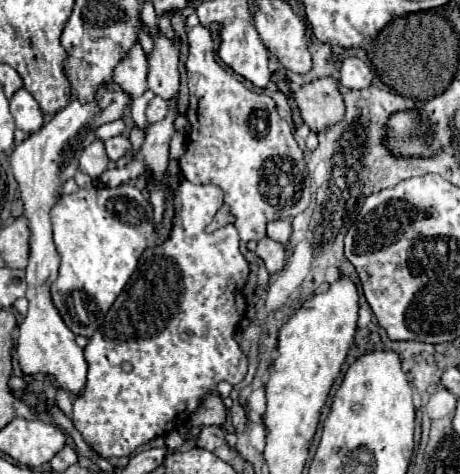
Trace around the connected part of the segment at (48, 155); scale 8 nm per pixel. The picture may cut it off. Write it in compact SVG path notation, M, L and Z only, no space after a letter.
M110 83L102 87L92 103L78 103L76 95L70 93L70 103L58 111L40 131L32 133L24 143L20 143L12 157L12 171L20 187L20 195L24 201L24 215L30 221L30 263L26 267L26 299L30 303L28 313L18 327L18 363L24 375L46 375L52 379L56 389L66 391L72 397L80 397L86 385L86 359L82 349L76 345L76 335L64 325L58 315L58 309L52 305L50 299L50 283L58 277L60 257L54 249L52 241L52 223L50 223L50 209L60 199L64 183L74 177L78 169L80 153L96 139L96 129L104 123L120 119L124 107L130 103L130 97L116 85Z

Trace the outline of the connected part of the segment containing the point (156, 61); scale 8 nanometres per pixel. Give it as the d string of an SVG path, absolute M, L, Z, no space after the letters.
M158 33L154 51L148 59L148 87L164 101L176 99L180 91L180 63L178 49L172 41Z

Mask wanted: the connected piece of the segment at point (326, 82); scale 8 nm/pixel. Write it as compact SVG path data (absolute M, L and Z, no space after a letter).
M334 77L314 79L308 85L302 85L294 93L294 99L304 123L314 131L324 131L344 117L340 83Z

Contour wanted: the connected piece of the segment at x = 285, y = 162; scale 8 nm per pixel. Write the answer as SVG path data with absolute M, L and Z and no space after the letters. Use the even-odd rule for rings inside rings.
M196 25L188 31L190 53L186 59L186 75L188 75L188 89L190 89L190 105L188 105L188 121L190 121L190 135L186 153L180 159L180 171L190 183L202 185L216 185L224 191L224 203L230 209L230 215L236 217L234 227L240 233L244 243L260 241L266 237L266 223L276 219L290 219L306 211L310 197L312 197L312 179L308 173L308 165L304 159L302 149L298 147L290 125L278 115L276 103L272 97L264 93L250 91L244 83L240 83L232 73L220 67L214 59L212 37L210 31L202 25ZM244 109L264 109L268 115L266 131L260 135L252 125L250 119L244 119Z

